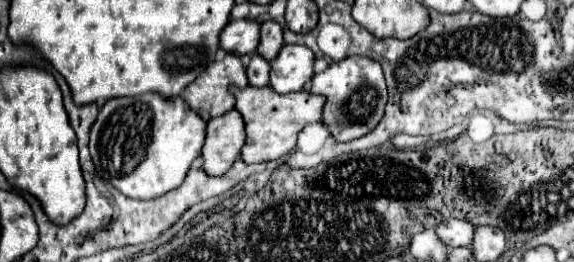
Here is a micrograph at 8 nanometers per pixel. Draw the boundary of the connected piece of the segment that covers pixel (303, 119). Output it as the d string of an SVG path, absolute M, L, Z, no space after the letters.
M270 86L266 88L230 88L236 96L236 108L240 110L244 122L246 122L246 144L242 148L242 158L246 164L256 162L268 162L276 160L284 154L290 154L296 148L298 132L312 122L318 122L322 118L322 108L326 98L300 90L294 94L276 94Z

